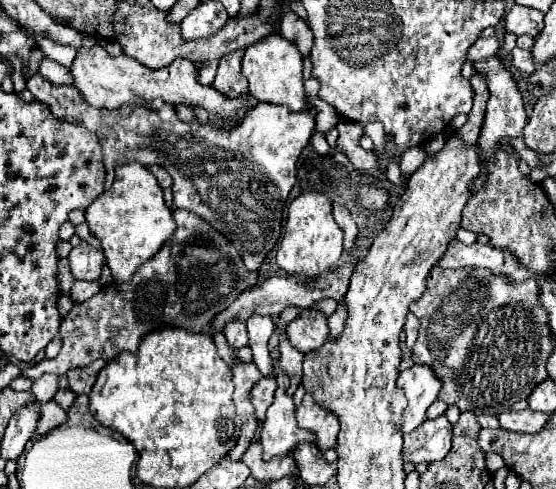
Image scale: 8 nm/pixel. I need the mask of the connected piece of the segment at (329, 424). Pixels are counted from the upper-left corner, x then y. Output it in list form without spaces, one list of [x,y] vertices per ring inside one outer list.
[[[310,393],[304,395],[302,403],[296,409],[296,419],[298,425],[304,429],[312,429],[318,435],[318,449],[326,451],[336,445],[336,435],[338,435],[338,419],[332,411],[326,411],[320,407]]]

